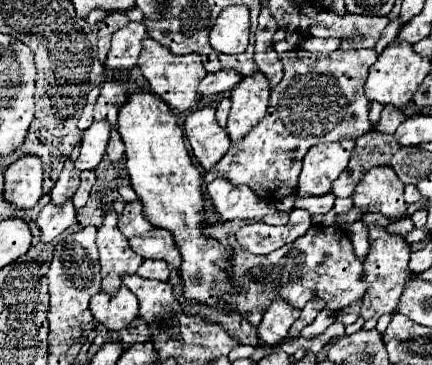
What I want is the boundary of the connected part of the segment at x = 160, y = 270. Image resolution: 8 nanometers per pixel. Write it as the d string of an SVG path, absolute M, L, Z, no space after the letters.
M144 260L136 274L142 278L152 278L152 280L168 280L170 268L168 264L164 264L164 260Z

